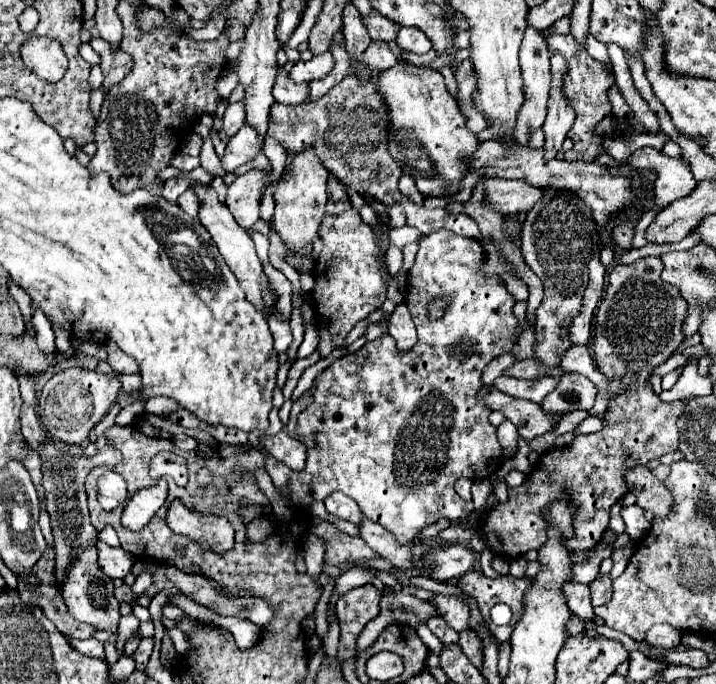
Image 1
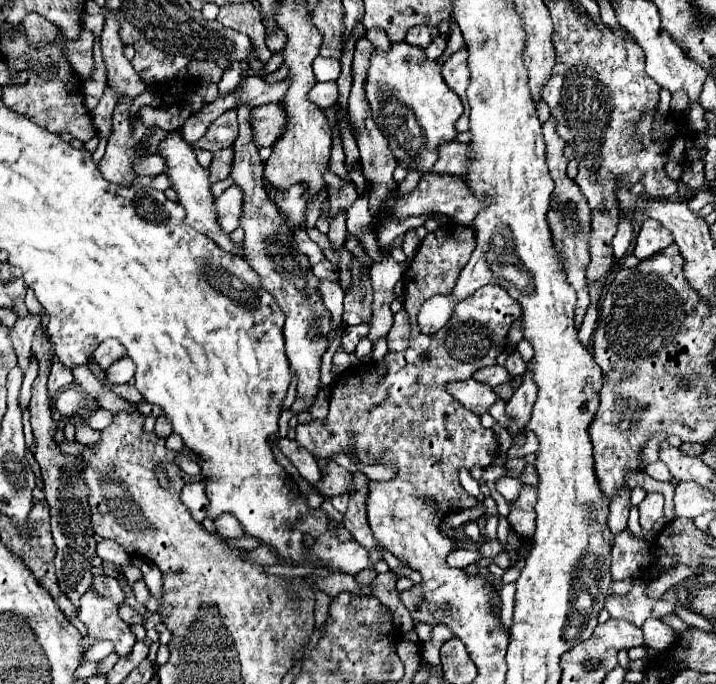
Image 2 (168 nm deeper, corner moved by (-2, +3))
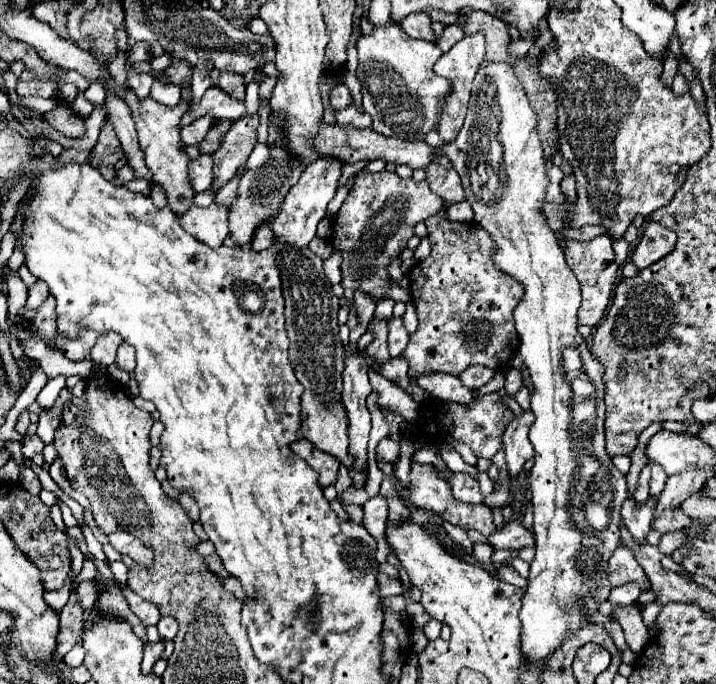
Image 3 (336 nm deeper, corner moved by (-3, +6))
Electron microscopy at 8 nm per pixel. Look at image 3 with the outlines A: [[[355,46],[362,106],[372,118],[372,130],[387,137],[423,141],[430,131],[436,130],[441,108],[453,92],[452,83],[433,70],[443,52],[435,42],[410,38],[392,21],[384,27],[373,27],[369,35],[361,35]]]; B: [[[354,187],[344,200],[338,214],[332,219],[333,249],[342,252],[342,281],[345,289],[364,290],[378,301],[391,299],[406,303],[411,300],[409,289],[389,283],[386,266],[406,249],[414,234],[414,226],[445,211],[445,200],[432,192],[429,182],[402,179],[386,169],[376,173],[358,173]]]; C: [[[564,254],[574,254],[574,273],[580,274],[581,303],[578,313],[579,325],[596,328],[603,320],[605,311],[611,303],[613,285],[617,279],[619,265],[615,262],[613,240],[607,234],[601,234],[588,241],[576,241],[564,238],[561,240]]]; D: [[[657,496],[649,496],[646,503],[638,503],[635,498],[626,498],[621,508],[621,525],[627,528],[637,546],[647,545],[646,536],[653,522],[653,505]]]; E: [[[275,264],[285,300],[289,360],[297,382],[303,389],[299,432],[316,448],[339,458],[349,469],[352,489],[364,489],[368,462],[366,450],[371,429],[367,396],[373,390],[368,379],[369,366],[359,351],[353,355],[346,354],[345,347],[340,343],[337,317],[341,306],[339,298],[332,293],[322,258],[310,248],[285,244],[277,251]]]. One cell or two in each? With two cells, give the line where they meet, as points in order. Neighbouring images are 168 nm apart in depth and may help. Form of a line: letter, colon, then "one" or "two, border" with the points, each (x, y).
A: one
B: one
C: one
D: one
E: two, border (346, 354), (341, 371), (340, 398), (346, 413), (347, 451), (354, 460), (349, 469)

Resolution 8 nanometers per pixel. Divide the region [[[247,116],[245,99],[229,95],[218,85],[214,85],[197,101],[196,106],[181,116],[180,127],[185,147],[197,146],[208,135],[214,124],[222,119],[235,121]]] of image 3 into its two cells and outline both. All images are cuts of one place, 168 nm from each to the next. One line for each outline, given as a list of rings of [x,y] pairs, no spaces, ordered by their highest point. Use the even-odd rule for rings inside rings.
[[[214,85],[206,90],[196,106],[188,109],[184,116],[181,116],[180,127],[187,127],[188,124],[205,115],[214,116],[217,121],[222,119],[235,121],[245,118],[247,116],[245,99],[237,99],[219,88],[218,85]]]
[[[205,115],[197,118],[194,122],[188,124],[187,127],[181,127],[181,137],[185,147],[199,147],[200,142],[204,140],[216,122],[217,118],[214,118],[214,116]]]

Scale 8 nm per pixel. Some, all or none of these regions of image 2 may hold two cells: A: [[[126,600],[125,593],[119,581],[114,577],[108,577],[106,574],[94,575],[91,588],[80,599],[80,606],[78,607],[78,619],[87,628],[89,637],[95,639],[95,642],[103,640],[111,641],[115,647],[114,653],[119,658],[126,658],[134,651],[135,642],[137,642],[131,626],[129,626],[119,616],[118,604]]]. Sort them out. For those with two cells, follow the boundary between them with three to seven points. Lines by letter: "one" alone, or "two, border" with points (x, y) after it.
A: two, border (91, 588), (101, 596), (117, 604)

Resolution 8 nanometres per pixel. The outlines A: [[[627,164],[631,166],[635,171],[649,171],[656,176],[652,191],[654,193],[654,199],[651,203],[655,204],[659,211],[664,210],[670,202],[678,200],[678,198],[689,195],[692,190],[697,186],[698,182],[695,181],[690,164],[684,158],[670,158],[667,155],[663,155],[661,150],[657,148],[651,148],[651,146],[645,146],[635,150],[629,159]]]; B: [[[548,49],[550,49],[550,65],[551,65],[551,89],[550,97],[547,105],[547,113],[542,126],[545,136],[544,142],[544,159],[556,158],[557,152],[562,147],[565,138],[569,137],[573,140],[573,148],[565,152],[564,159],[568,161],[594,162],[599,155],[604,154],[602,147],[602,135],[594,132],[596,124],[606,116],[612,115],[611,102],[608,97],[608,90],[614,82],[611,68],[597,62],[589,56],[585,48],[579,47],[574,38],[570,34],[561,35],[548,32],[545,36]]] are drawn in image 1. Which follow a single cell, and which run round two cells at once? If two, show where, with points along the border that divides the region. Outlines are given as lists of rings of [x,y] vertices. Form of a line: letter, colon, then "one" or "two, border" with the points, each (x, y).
A: one
B: two, border (550, 50), (559, 52), (568, 66), (563, 93), (575, 114), (568, 136)

